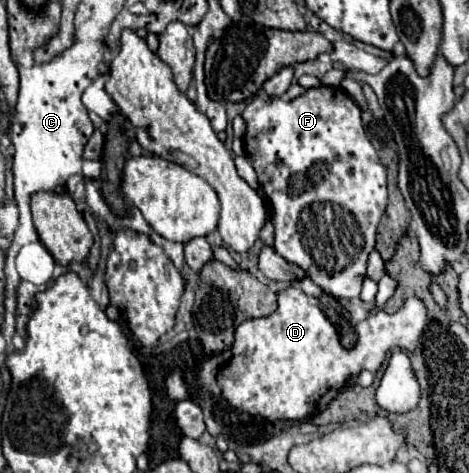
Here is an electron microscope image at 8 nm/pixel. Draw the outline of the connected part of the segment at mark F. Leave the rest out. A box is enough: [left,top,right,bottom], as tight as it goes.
[243,85,387,299]

